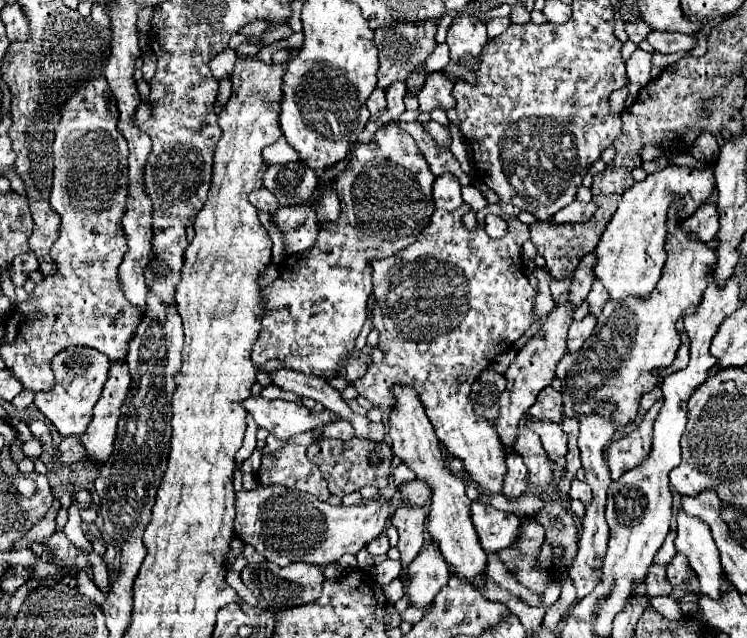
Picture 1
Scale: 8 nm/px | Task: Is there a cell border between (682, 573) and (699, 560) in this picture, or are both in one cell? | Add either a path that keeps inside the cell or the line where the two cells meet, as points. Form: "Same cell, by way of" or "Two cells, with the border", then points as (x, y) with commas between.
Two cells, with the border (677, 553), (686, 556), (687, 561), (691, 566), (691, 569), (693, 569), (694, 571), (695, 577), (697, 577), (698, 579), (701, 595)

